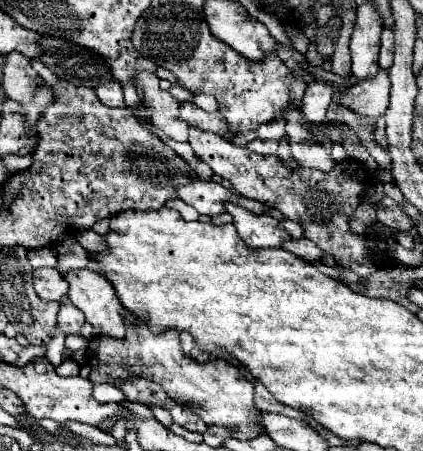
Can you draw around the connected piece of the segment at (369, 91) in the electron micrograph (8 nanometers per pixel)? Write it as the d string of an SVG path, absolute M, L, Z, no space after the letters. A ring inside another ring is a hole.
M381 70L375 78L357 82L355 86L343 90L339 104L355 114L379 118L387 110L389 88L391 88L391 82L387 78L387 70Z

